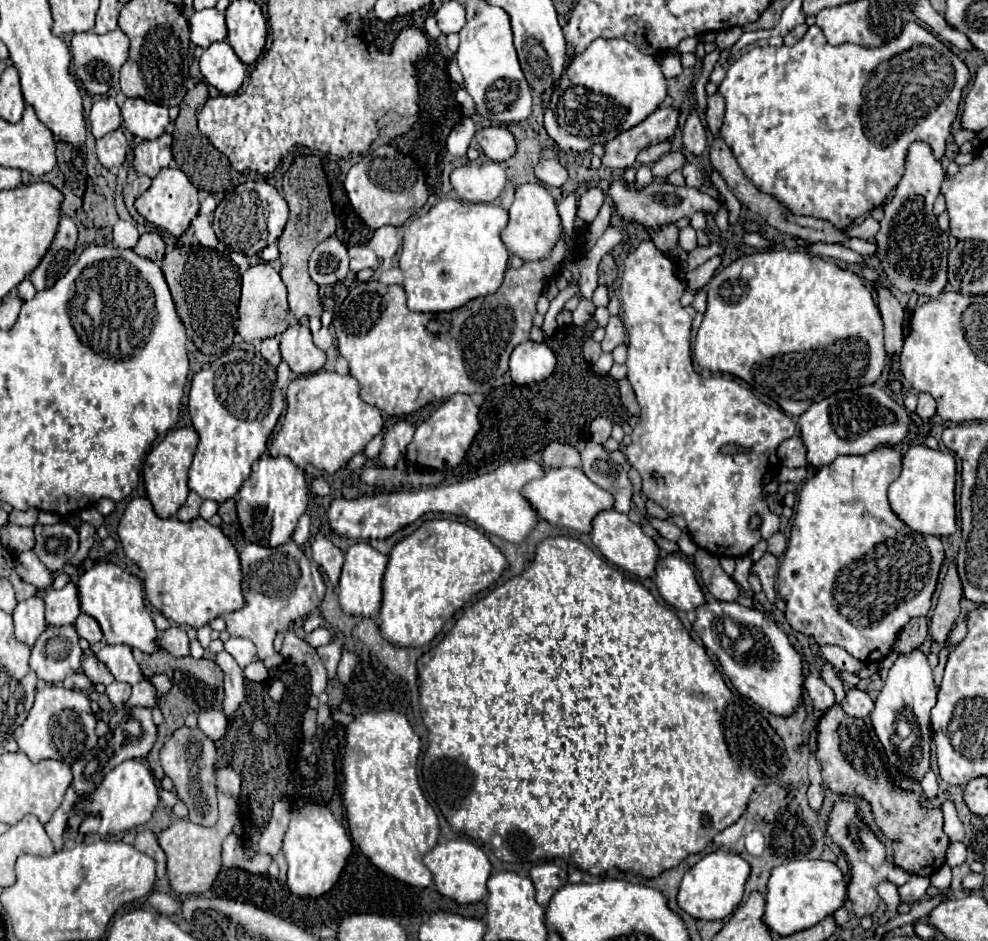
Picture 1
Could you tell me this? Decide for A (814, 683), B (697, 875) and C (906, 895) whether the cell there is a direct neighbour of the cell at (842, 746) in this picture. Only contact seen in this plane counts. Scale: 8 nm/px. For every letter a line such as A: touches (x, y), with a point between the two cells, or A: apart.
A: touches (823, 712)
B: apart
C: touches (920, 874)

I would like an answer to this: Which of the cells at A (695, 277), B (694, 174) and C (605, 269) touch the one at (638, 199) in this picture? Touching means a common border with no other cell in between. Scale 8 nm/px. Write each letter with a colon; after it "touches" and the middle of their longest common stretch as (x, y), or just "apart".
A: apart
B: touches (694, 187)
C: apart

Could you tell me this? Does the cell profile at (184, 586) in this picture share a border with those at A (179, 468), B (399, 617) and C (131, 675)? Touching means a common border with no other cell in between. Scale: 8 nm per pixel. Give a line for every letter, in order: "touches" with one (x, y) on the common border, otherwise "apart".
A: touches (155, 510)
B: apart
C: apart

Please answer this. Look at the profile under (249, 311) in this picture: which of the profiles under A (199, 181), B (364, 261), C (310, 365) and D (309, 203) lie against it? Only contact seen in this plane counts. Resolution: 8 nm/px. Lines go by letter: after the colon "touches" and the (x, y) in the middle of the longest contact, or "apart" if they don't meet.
A: apart
B: apart
C: touches (286, 329)
D: touches (287, 294)

